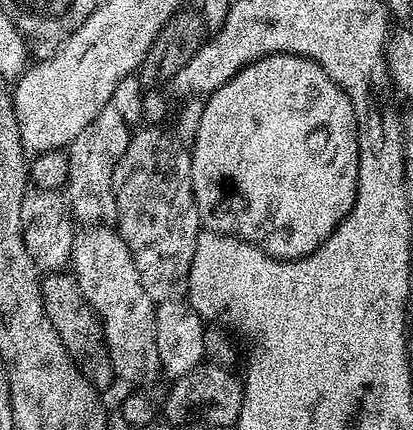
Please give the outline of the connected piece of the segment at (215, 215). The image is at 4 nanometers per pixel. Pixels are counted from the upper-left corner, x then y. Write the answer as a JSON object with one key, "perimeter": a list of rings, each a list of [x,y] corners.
{"perimeter":[[[274,53],[254,61],[251,65],[233,75],[229,83],[225,83],[216,93],[206,98],[207,106],[202,107],[199,114],[200,127],[190,146],[191,174],[193,175],[193,195],[197,203],[199,220],[208,230],[226,233],[229,237],[239,237],[256,245],[267,254],[268,258],[280,261],[296,261],[317,251],[329,239],[331,232],[349,215],[353,203],[357,199],[357,179],[359,178],[359,128],[353,111],[353,103],[349,103],[349,95],[329,79],[329,75],[316,61],[301,57],[298,53]]]}

